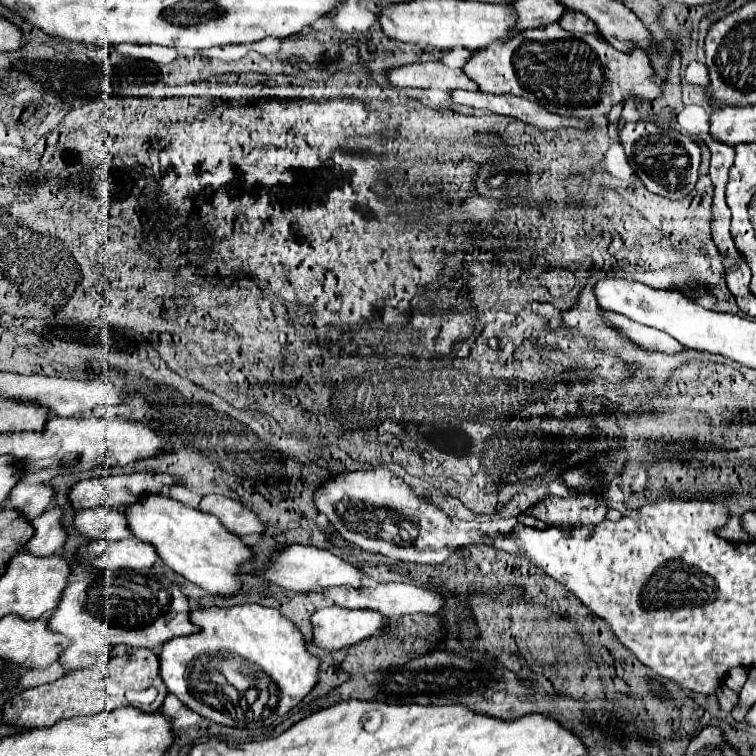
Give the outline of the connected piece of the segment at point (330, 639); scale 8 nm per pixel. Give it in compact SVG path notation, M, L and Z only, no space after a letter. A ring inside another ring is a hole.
M331 606L317 610L311 616L315 630L315 644L323 650L341 650L371 636L379 636L387 618L375 610L349 610L341 606Z

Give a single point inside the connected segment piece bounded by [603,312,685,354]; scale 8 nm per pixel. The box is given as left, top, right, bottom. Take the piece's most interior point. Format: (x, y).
(649, 338)

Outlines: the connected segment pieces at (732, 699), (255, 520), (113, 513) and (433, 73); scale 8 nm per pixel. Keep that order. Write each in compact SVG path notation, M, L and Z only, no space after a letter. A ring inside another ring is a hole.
M725 684L719 686L719 690L717 690L717 698L719 698L719 706L721 706L721 710L725 710L725 712L731 712L733 706L735 706L735 702L737 702L737 694L731 692Z
M209 494L201 500L199 510L215 514L231 532L237 532L241 536L247 536L247 534L261 536L261 534L265 534L265 524L259 520L259 516L255 516L239 500Z
M89 508L75 514L75 528L91 540L123 540L131 538L127 520L121 510L115 508Z
M419 62L411 66L401 66L389 72L393 86L411 88L437 88L437 90L479 90L479 86L465 76L463 70L447 68L443 62Z

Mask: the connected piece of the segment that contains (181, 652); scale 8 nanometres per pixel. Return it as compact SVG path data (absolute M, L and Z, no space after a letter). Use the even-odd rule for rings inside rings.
M241 604L241 606L233 606L233 608L213 606L213 608L199 608L199 610L191 612L191 622L201 626L201 632L191 634L191 636L181 636L181 638L175 638L175 640L169 640L167 644L163 644L161 678L167 686L167 690L171 694L175 694L187 708L191 708L193 712L197 712L217 724L233 726L233 728L247 728L247 730L269 726L269 724L277 722L279 718L283 718L291 708L295 708L319 682L321 660L305 650L305 636L279 610L263 608L259 604ZM227 654L235 654L239 658L243 654L243 660L253 664L253 668L259 668L259 670L255 670L255 672L259 672L259 682L255 686L259 690L259 694L257 694L255 702L249 698L249 692L237 692L237 688L233 688L227 682L225 674L221 672L219 666Z

